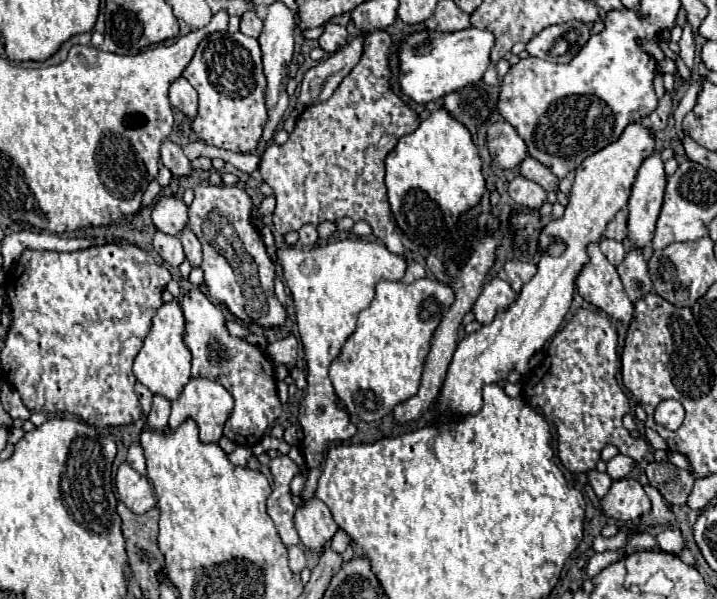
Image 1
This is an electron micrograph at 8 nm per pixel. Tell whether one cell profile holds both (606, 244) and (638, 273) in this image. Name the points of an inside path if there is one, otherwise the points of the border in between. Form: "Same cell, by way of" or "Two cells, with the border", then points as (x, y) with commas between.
Two cells, with the border (617, 268), (617, 265), (620, 265), (623, 262), (628, 247)

